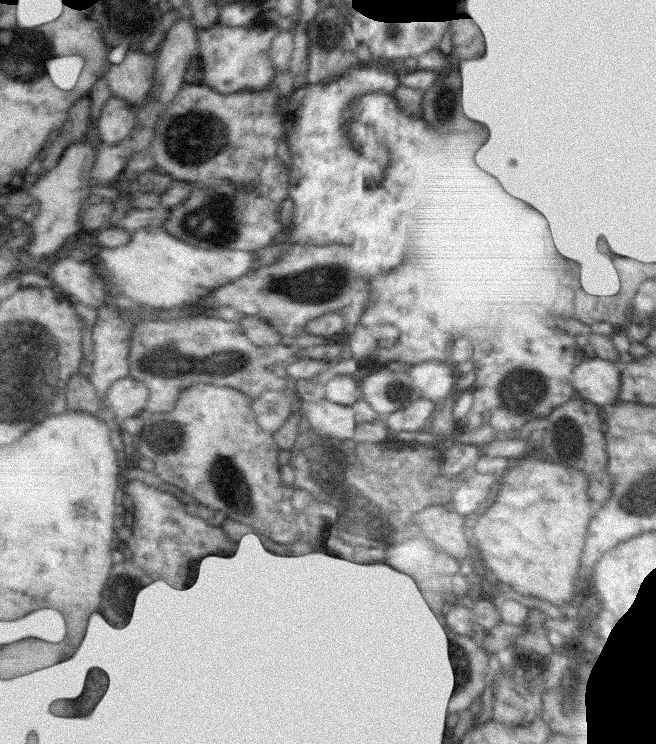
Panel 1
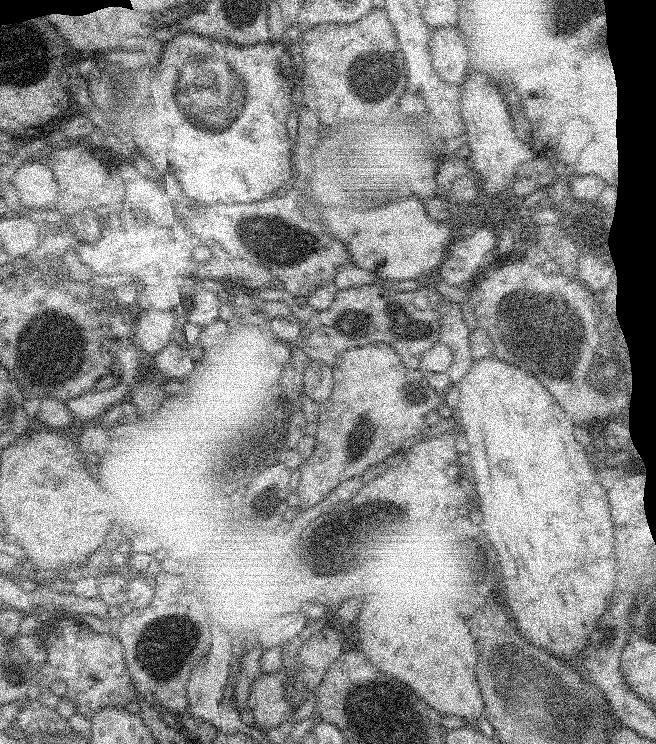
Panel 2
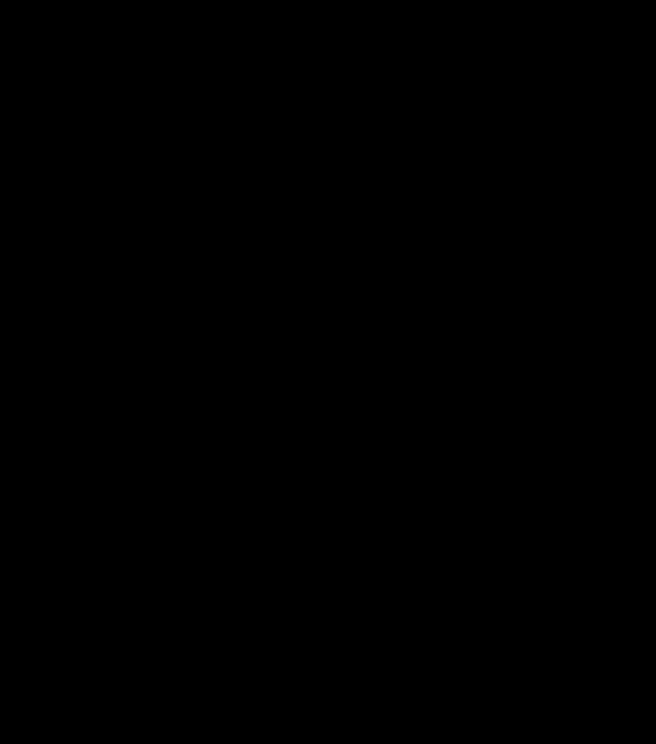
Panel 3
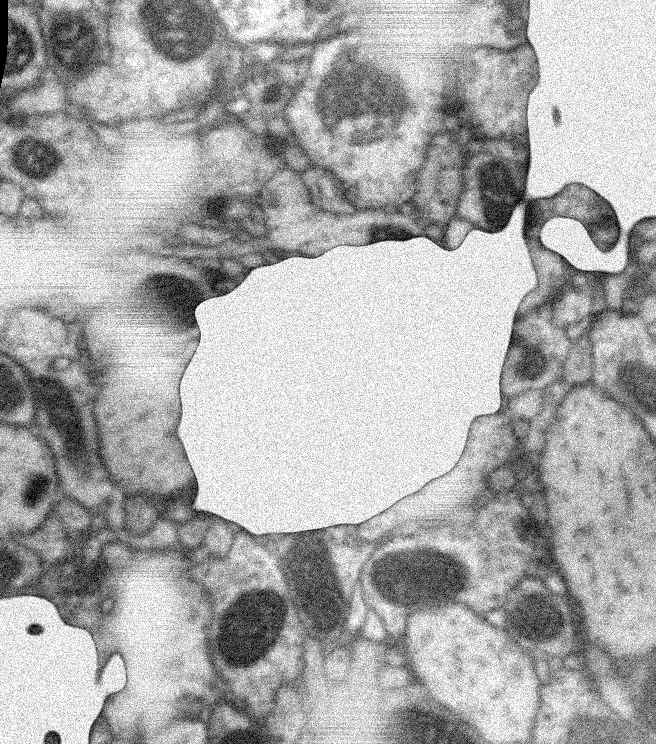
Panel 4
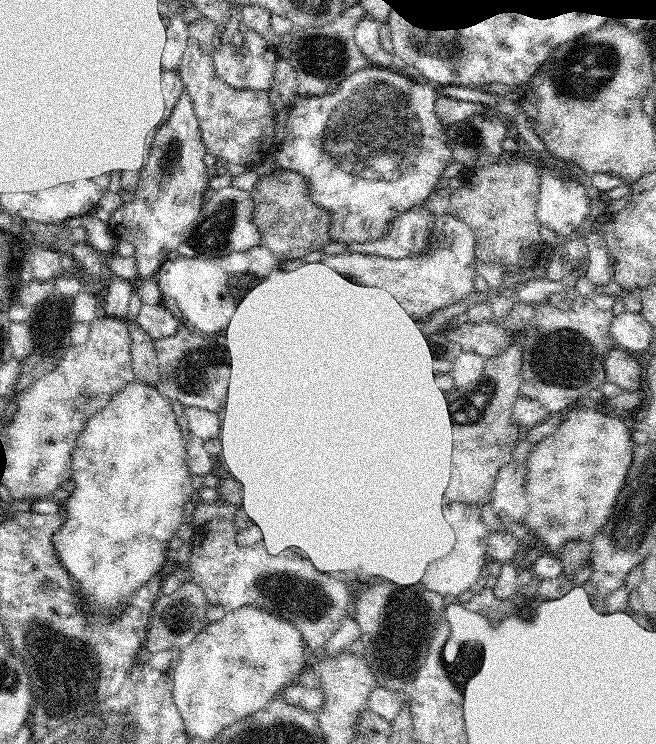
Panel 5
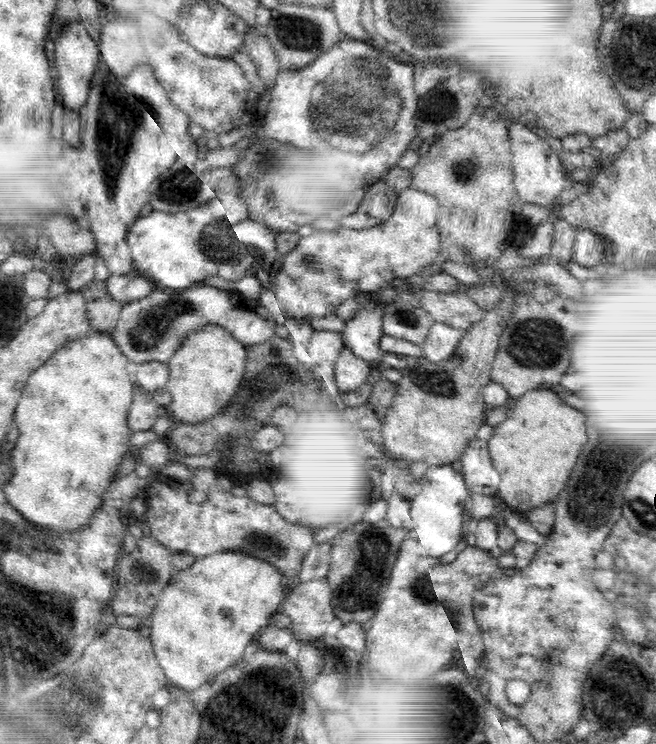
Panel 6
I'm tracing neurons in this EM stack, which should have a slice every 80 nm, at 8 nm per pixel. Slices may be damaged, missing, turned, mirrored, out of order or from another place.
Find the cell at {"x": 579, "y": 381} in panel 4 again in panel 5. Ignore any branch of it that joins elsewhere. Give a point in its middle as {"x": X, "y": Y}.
{"x": 142, "y": 351}

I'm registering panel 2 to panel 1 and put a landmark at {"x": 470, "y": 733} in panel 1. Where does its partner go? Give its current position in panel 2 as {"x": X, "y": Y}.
{"x": 136, "y": 712}

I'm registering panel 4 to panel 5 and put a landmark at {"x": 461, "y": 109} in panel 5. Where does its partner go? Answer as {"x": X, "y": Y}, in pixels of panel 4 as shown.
{"x": 283, "y": 72}

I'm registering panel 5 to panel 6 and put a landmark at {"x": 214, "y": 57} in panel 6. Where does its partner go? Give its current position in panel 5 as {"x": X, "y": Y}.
{"x": 240, "y": 89}

